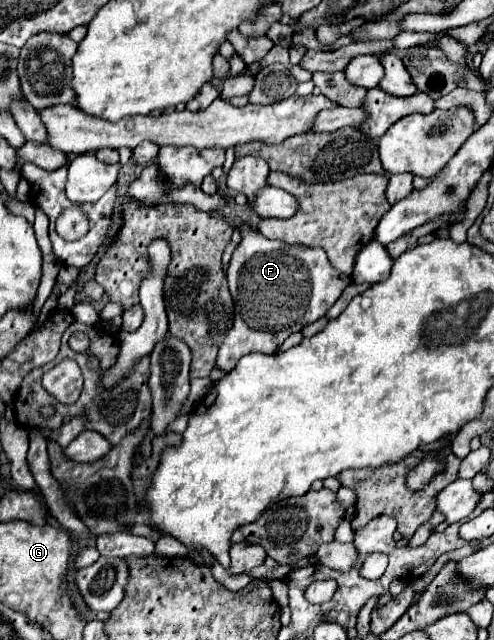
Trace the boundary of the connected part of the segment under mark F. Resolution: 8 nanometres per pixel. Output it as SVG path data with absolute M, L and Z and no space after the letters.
M248 225L240 233L242 243L234 251L228 267L228 285L234 297L234 325L220 345L216 361L226 373L236 367L240 357L254 351L274 353L288 335L324 317L350 283L348 277L330 265L326 251L320 247L270 241Z

